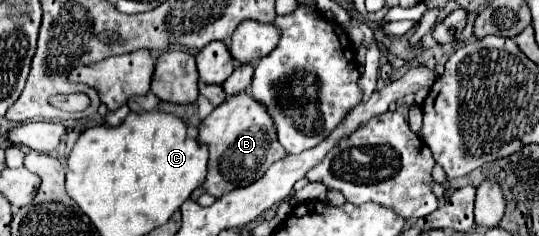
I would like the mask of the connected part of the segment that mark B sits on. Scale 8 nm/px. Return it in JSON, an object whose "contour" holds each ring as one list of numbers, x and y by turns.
{"contour":[[248,91,226,97,226,101,220,103,200,123,198,141,208,147,210,163,206,181,196,191,192,191,192,201,198,201,198,197,204,195,204,191,214,197,222,197,224,193,230,193,236,187,246,187,260,179,274,161,286,157,286,151,278,143,276,127,270,115,258,101,252,99]]}

